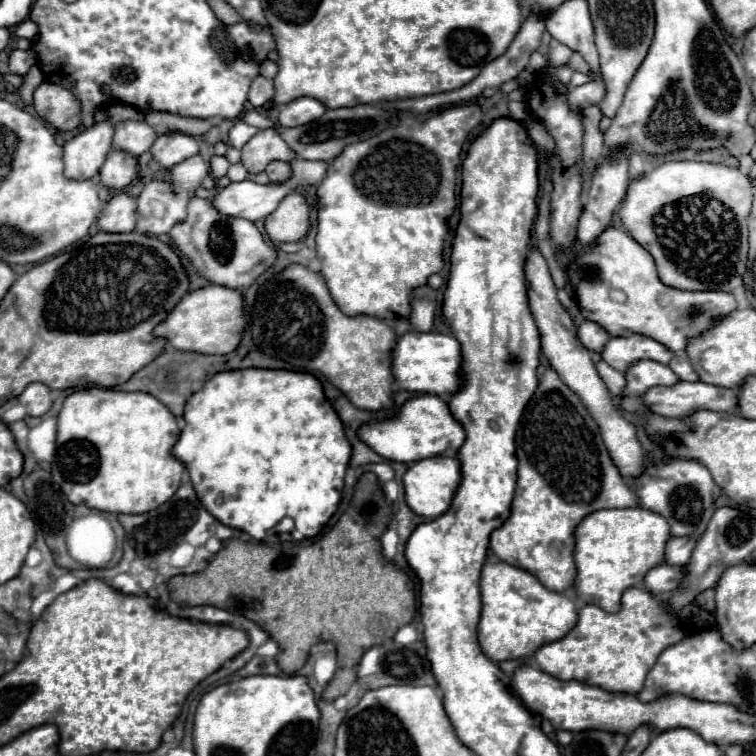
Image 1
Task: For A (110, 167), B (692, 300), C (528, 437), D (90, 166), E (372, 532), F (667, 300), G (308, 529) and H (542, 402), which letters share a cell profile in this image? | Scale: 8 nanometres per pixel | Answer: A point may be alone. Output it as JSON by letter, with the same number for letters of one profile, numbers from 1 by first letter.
{"A":1,"B":2,"C":3,"D":4,"E":5,"F":2,"G":6,"H":3}

